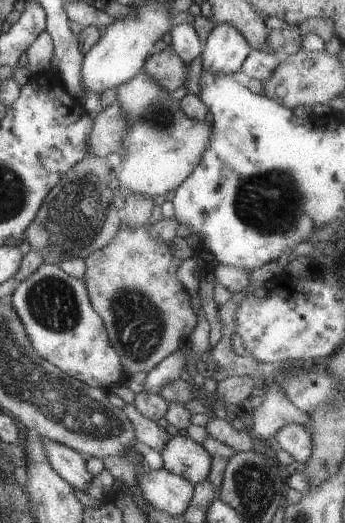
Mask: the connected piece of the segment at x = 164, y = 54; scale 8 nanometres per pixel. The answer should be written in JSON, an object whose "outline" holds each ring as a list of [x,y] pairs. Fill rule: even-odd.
{"outline":[[[173,48],[153,52],[148,57],[143,71],[153,77],[161,87],[171,92],[183,87],[188,78],[188,69]]]}

